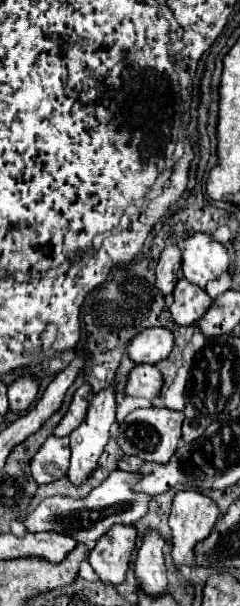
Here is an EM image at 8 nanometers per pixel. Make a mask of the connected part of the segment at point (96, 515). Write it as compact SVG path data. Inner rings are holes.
M114 470L100 486L96 486L86 498L72 498L64 494L50 496L42 500L26 518L24 526L28 532L48 532L54 530L58 534L70 534L78 538L78 542L96 542L104 536L114 524L134 524L148 510L148 494L134 492L132 484L138 480L138 474L130 474L124 470Z

